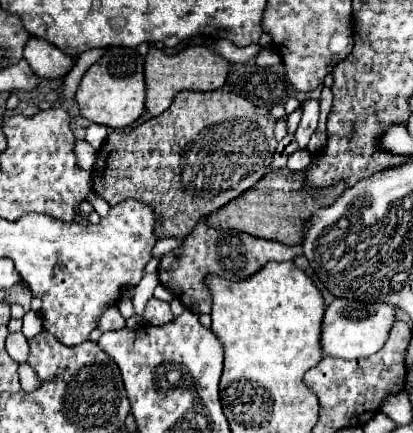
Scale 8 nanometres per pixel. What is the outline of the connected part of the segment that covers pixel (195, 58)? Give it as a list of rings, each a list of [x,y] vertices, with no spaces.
[[[204,45],[188,47],[176,55],[166,55],[156,47],[150,47],[144,63],[144,79],[146,79],[146,113],[156,117],[164,109],[168,109],[174,95],[182,89],[188,91],[216,91],[226,83],[228,77],[228,61],[218,53]]]

